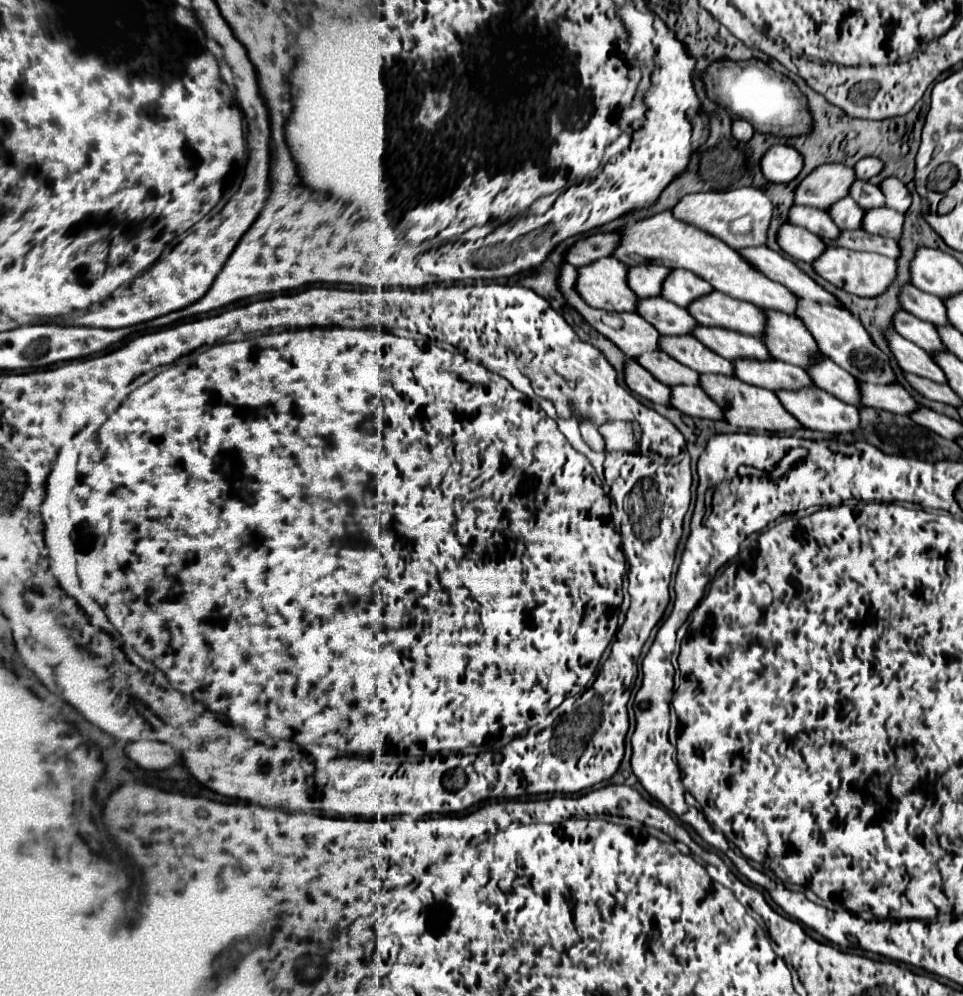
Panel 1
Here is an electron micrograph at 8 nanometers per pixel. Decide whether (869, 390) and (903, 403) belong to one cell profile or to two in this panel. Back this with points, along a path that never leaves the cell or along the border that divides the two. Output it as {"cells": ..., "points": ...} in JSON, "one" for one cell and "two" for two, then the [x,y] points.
{"cells":"one","points":[[887,398]]}

